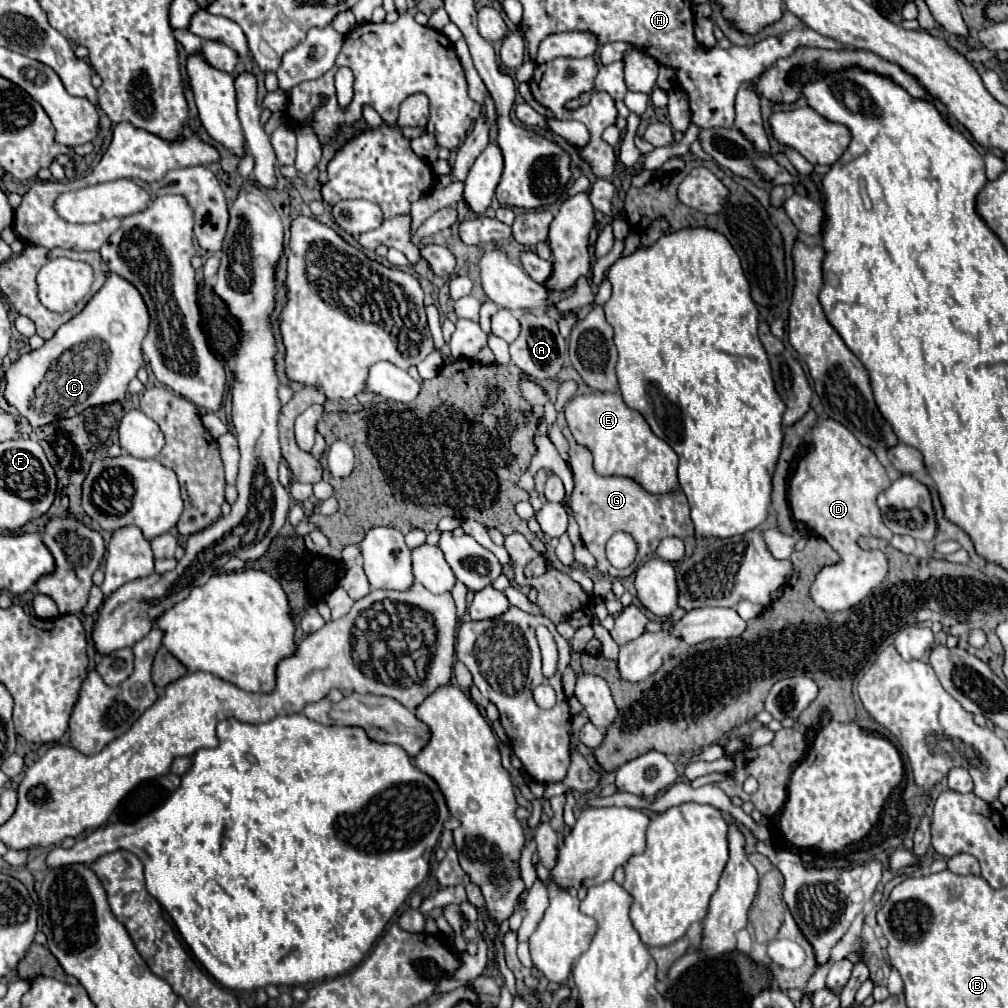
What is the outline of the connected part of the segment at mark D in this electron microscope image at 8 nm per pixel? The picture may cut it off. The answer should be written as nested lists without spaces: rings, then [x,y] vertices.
[[[833,419],[817,421],[813,427],[813,447],[799,461],[789,481],[789,507],[795,521],[805,523],[819,539],[827,541],[839,553],[839,561],[825,565],[811,583],[809,595],[819,609],[827,613],[849,611],[887,577],[887,557],[881,551],[863,551],[857,541],[865,535],[893,537],[877,507],[877,495],[889,485],[891,479],[875,453],[861,445],[847,427]]]

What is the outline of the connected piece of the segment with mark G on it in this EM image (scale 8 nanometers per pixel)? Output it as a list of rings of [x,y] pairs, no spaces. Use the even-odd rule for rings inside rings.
[[[567,427],[563,429],[563,435],[571,447],[569,467],[575,479],[575,489],[573,489],[569,505],[571,505],[573,517],[579,523],[581,541],[585,543],[589,553],[597,559],[597,569],[601,573],[611,575],[611,577],[627,577],[635,571],[639,563],[655,555],[655,549],[661,539],[665,537],[685,539],[695,533],[695,527],[691,521],[691,509],[683,491],[669,493],[669,495],[651,495],[651,493],[645,493],[633,479],[601,477],[593,469],[593,455],[589,453],[589,449],[579,445]],[[617,531],[625,531],[637,541],[637,559],[627,569],[615,569],[605,557],[605,545],[609,537]]]

